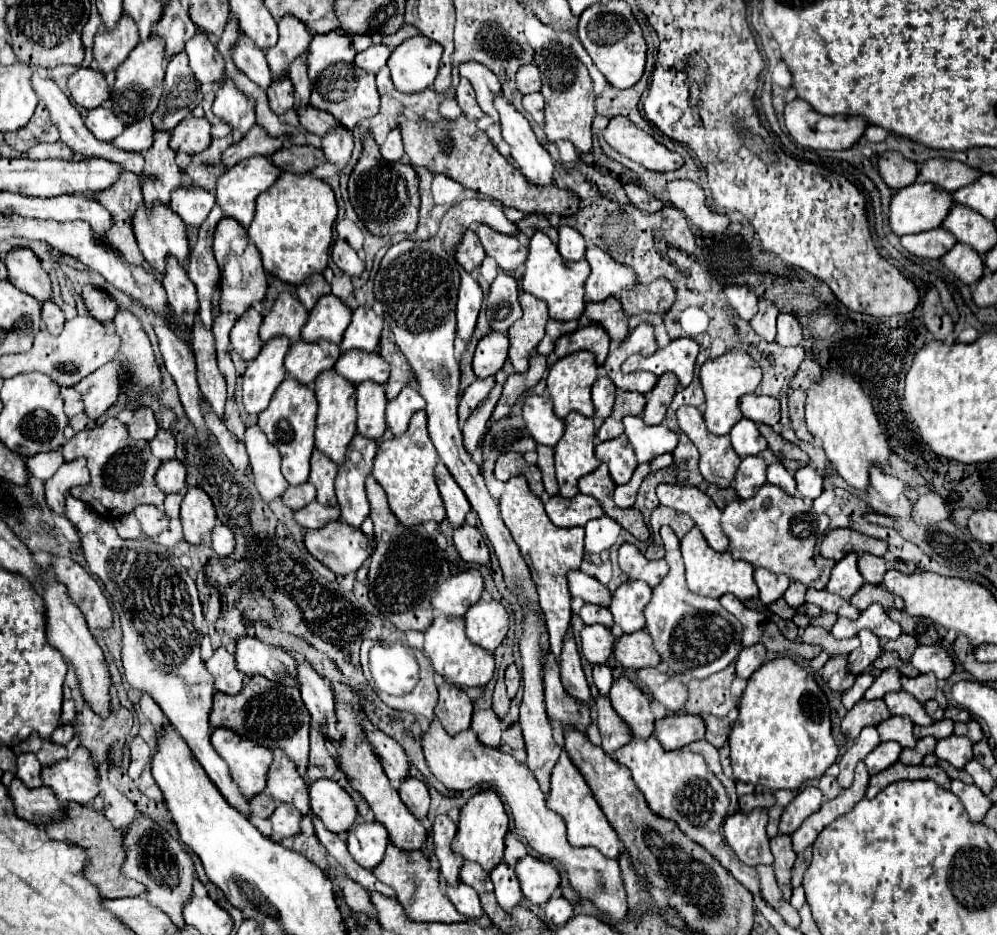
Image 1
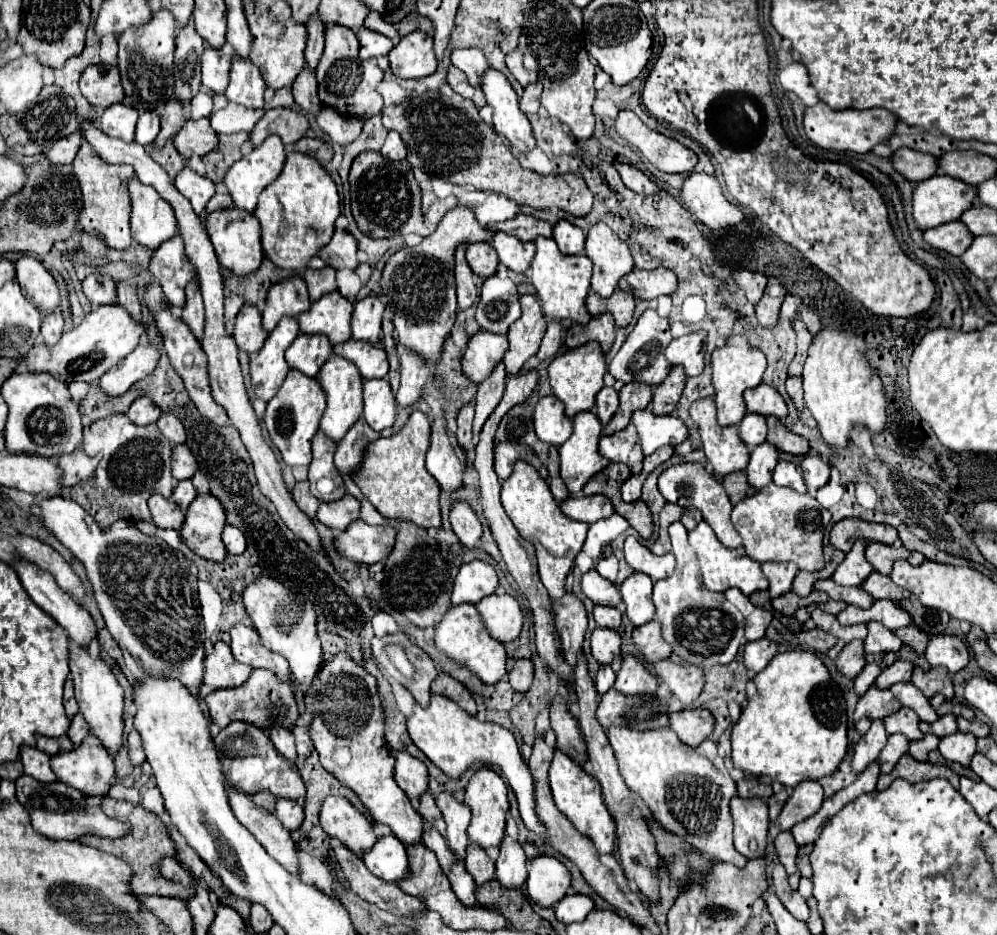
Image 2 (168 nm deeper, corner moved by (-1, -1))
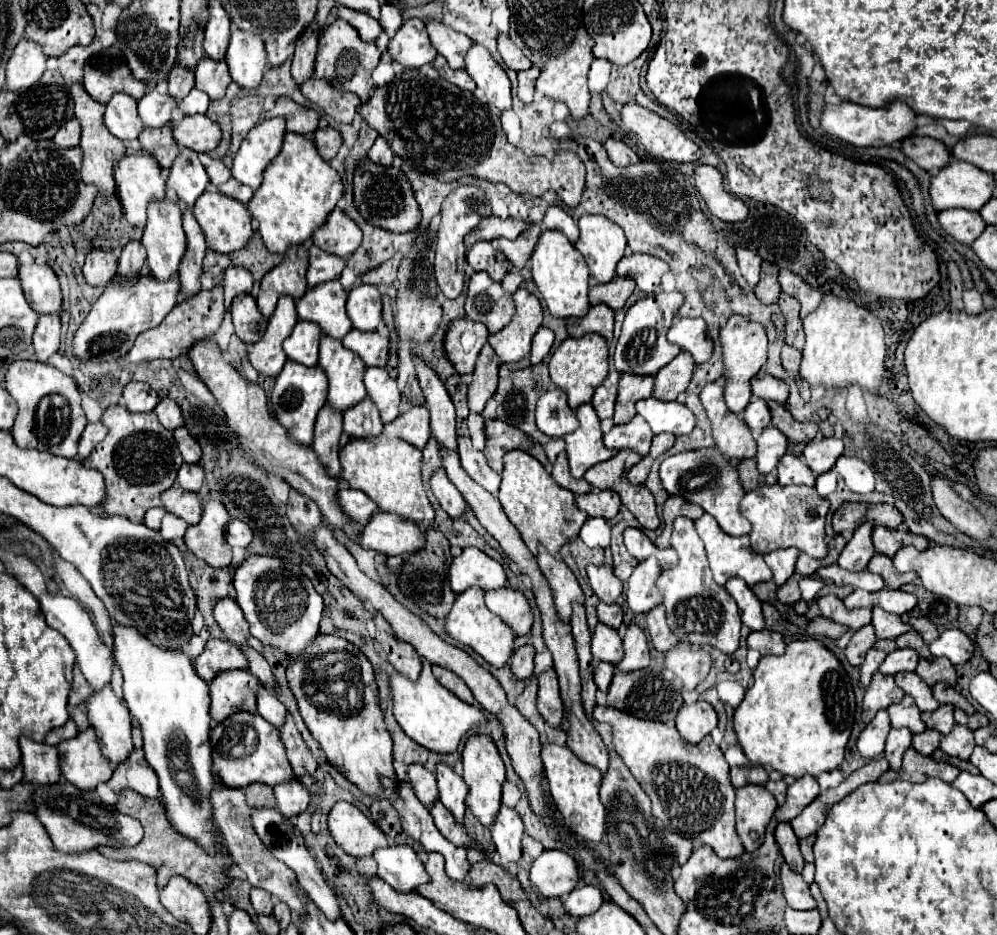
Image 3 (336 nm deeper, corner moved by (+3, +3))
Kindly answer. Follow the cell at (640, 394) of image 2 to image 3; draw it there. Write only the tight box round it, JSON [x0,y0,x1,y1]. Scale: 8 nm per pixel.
[614,374,654,424]

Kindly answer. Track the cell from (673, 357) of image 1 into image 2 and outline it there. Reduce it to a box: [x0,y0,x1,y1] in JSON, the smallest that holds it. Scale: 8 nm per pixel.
[666,330,706,376]

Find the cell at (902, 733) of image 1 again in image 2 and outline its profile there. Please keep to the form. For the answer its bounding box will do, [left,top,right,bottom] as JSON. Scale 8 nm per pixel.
[884,706,924,740]

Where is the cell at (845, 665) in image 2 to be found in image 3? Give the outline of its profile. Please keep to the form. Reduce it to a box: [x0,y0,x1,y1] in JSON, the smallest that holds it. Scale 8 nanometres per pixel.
[844,624,876,666]

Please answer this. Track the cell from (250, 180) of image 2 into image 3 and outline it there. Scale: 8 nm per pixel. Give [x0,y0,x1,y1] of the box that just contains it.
[232,118,286,190]

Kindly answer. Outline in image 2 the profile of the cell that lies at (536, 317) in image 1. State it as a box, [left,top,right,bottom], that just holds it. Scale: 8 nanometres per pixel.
[502,294,546,376]

